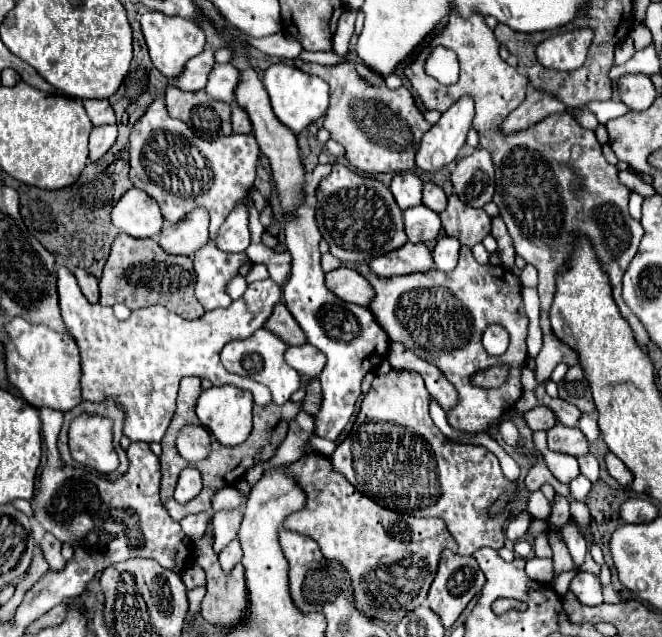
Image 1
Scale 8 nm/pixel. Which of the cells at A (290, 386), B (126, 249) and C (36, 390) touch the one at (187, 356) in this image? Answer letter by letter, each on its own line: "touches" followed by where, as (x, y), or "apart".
A: touches (237, 373)
B: touches (170, 311)
C: touches (80, 364)

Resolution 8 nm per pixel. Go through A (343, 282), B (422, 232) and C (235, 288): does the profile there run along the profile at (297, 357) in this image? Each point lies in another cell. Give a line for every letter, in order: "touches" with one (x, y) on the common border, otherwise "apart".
A: apart
B: apart
C: apart

